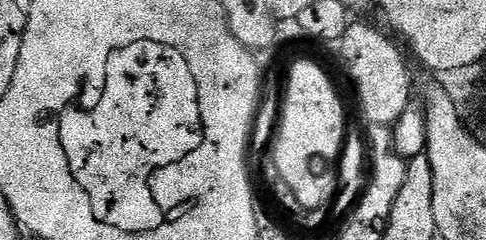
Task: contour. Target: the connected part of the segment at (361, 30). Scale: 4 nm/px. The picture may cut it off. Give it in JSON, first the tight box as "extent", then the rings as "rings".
{"extent":[338,23,414,126],"rings":[[[349,23],[346,34],[338,42],[340,56],[344,59],[344,68],[348,71],[350,79],[356,83],[356,96],[360,99],[360,112],[369,120],[372,126],[393,126],[397,124],[406,110],[406,106],[414,99],[412,93],[412,72],[408,69],[408,64],[404,61],[404,56],[400,53],[400,48],[383,32],[380,28],[375,28],[372,24]]]}

